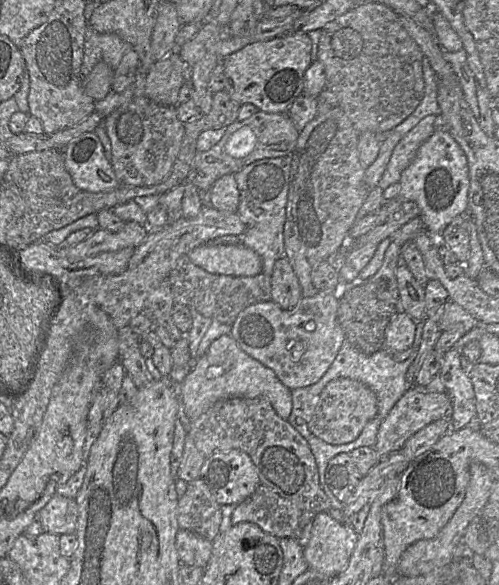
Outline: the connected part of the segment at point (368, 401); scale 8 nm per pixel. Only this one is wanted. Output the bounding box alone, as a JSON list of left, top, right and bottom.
[308,377,377,445]

